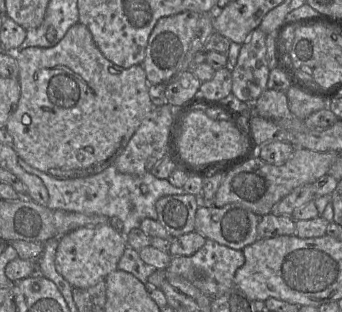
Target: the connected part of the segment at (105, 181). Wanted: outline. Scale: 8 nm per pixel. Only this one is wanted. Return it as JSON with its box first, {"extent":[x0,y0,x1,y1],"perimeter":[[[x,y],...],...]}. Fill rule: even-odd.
{"extent":[19,158,183,237],"perimeter":[[[19,158],[19,165],[28,173],[39,177],[49,193],[47,207],[51,210],[65,210],[82,214],[103,215],[108,218],[120,219],[124,227],[121,234],[126,237],[132,229],[139,228],[140,222],[145,218],[157,220],[156,202],[168,195],[182,195],[183,188],[175,187],[167,179],[156,178],[151,172],[137,176],[119,172],[112,164],[104,170],[78,178],[56,178],[42,172]],[[140,186],[148,186],[148,192],[142,193]]]}

